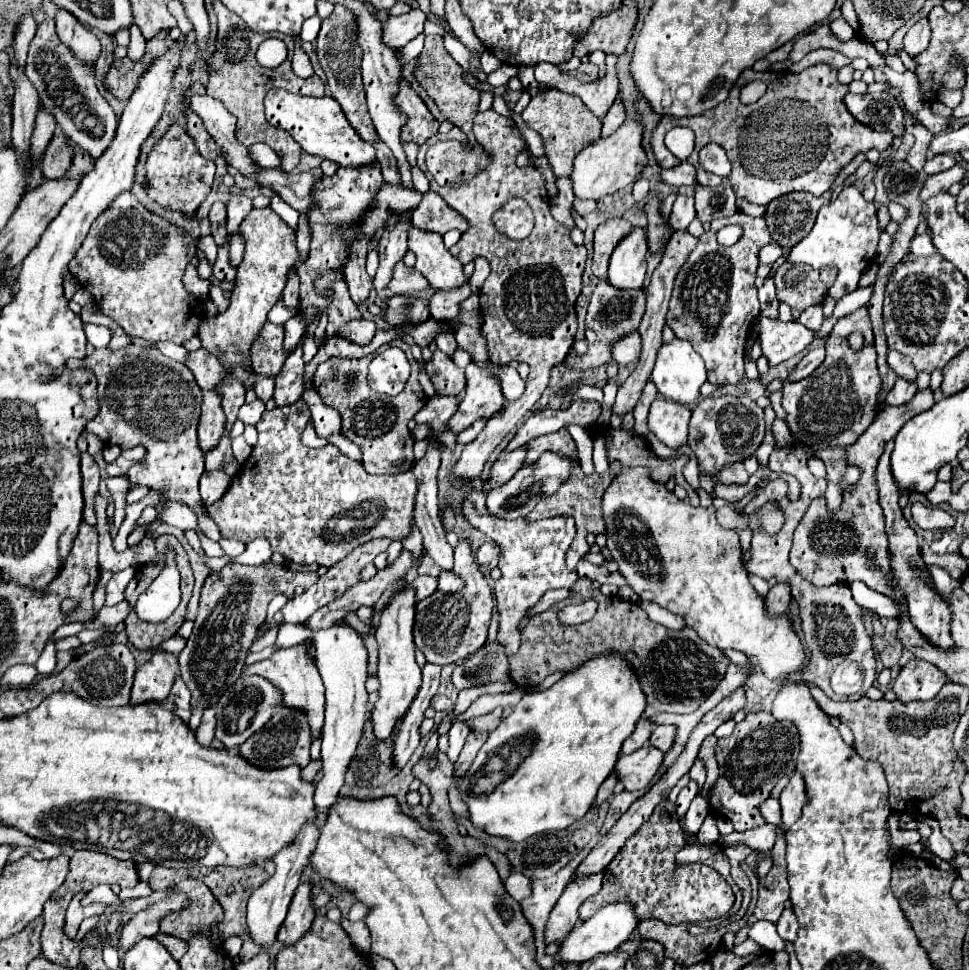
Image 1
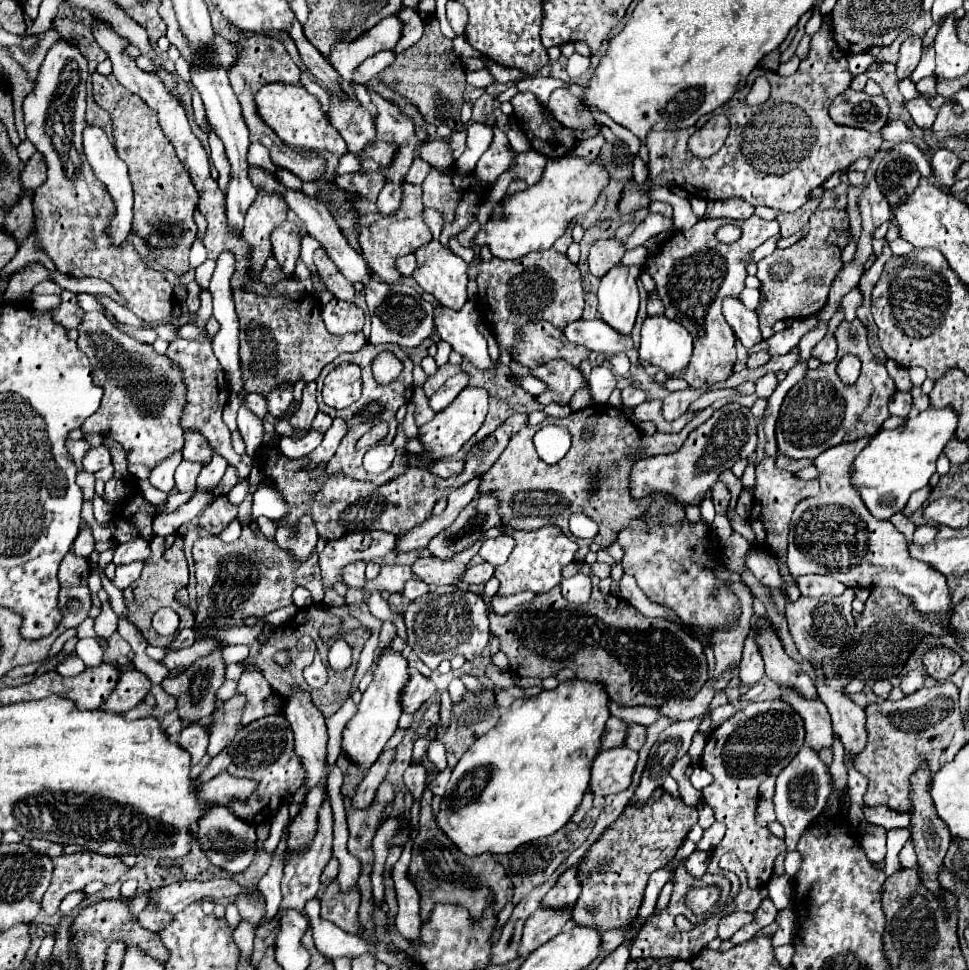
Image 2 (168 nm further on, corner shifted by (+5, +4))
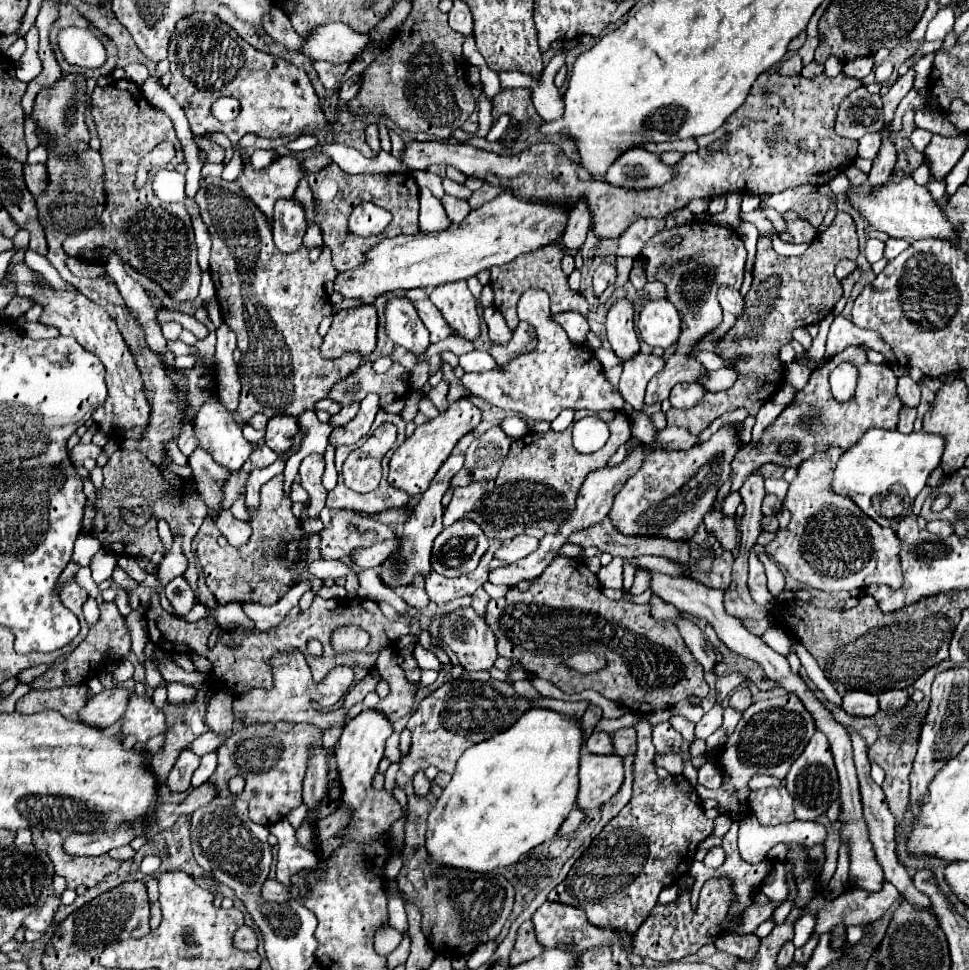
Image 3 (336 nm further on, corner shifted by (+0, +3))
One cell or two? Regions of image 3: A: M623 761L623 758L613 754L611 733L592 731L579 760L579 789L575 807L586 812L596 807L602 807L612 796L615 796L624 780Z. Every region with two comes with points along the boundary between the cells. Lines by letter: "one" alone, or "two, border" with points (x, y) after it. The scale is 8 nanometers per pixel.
A: two, border (584, 750), (596, 754), (612, 754)

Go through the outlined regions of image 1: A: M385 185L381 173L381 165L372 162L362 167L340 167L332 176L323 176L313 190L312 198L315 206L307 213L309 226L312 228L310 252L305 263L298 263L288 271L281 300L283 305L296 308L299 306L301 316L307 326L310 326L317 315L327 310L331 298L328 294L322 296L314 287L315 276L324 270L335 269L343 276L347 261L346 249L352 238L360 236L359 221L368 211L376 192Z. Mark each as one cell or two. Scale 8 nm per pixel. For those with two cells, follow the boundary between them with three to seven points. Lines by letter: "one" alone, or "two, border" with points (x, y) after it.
A: two, border (297, 265), (298, 285), (299, 305)

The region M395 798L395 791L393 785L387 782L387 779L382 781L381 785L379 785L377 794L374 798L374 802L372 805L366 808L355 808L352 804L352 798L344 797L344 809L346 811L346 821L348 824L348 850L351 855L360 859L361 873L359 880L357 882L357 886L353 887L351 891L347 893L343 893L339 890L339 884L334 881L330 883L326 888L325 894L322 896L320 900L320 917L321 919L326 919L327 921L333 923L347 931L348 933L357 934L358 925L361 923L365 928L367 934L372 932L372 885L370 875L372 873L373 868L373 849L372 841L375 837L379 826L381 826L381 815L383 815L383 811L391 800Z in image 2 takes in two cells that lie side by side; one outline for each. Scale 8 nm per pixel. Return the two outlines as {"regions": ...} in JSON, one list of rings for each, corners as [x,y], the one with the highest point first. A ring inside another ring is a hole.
{"regions":[[[[384,779],[382,781],[381,785],[379,785],[377,794],[374,798],[374,802],[372,802],[372,805],[366,808],[355,808],[352,804],[352,798],[344,797],[344,809],[346,811],[346,821],[348,824],[348,850],[351,855],[354,855],[354,857],[360,859],[360,863],[362,865],[361,867],[361,873],[359,880],[357,882],[357,886],[360,890],[361,895],[361,903],[359,906],[359,912],[358,912],[358,921],[366,928],[367,934],[372,932],[372,885],[371,885],[371,879],[370,875],[372,873],[373,868],[373,849],[372,847],[372,841],[375,837],[375,834],[377,830],[379,829],[379,826],[381,826],[381,815],[383,815],[383,811],[385,811],[385,808],[389,803],[391,803],[391,800],[394,800],[395,798],[395,791],[393,785],[391,783],[387,782],[387,779]]],[[[334,881],[326,888],[325,894],[320,900],[320,917],[347,931],[357,934],[358,912],[361,903],[361,895],[358,886],[351,891],[343,893],[339,890],[339,884]]]]}

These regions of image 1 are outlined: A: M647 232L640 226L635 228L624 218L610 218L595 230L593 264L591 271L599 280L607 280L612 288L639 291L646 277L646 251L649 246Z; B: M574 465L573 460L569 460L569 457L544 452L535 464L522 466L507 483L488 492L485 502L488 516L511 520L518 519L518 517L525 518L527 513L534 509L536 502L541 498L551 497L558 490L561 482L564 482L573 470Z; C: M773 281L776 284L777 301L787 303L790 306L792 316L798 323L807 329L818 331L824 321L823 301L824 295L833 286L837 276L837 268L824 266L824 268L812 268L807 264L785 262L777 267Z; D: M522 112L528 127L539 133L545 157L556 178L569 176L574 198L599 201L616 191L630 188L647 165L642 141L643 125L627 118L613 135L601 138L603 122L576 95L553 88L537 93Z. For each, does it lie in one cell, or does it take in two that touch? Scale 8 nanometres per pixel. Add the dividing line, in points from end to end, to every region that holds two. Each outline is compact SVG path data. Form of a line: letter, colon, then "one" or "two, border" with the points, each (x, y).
A: two, border (633, 227), (611, 252), (605, 278)
B: one
C: two, border (822, 304), (814, 304), (807, 307), (795, 318)
D: two, border (601, 138), (585, 147), (573, 159), (569, 175)

